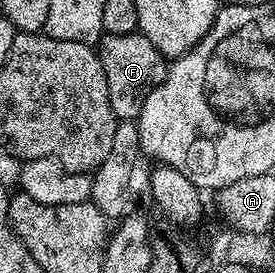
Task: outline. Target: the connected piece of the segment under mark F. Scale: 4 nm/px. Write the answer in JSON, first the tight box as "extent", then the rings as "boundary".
{"extent":[99,33,169,120],"boundary":[[[140,33],[105,35],[99,43],[99,54],[103,73],[107,77],[107,97],[111,101],[111,109],[118,120],[136,120],[143,109],[143,101],[147,101],[152,91],[165,80],[169,71],[166,56],[161,55],[159,49]]]}

